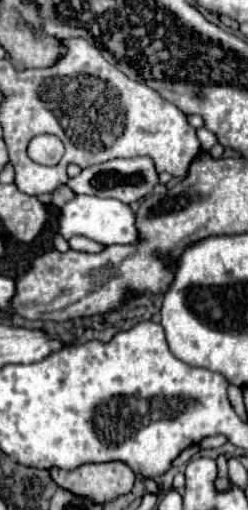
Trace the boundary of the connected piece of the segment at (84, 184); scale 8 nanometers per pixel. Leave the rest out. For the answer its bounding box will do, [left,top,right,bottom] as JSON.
[66,157,158,205]

